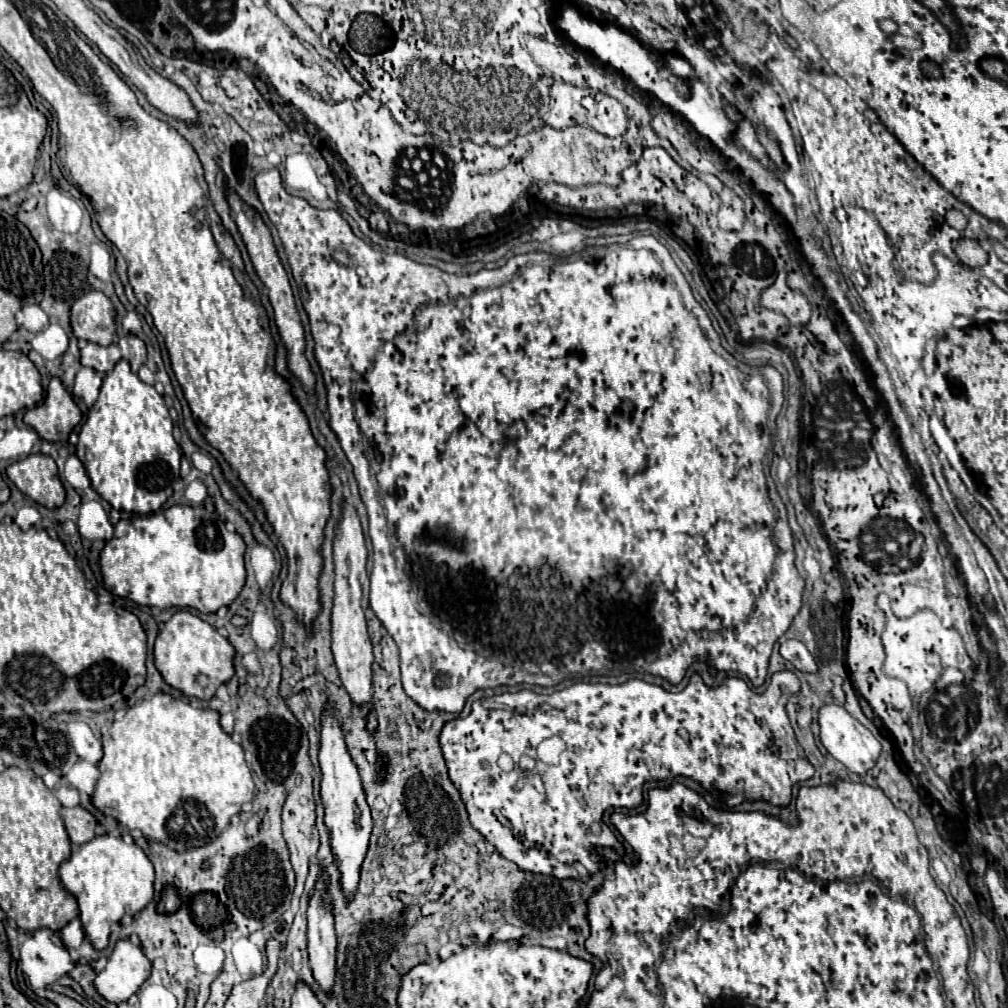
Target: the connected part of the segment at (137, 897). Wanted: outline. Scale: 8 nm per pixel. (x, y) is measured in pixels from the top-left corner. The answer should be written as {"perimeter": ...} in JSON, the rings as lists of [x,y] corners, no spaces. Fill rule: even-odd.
{"perimeter":[[[97,835],[91,841],[75,847],[71,857],[59,865],[59,877],[65,889],[79,903],[79,919],[95,949],[105,949],[109,943],[111,923],[117,923],[125,913],[141,911],[153,899],[155,871],[141,847],[127,845],[121,837]]]}

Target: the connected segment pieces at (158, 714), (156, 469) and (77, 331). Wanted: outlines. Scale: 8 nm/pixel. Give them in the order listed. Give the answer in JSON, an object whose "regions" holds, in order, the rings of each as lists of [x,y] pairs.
{"regions":[[[[157,693],[157,695],[151,695],[151,697],[143,699],[139,705],[129,707],[127,713],[123,715],[123,719],[113,721],[109,733],[103,733],[103,753],[105,755],[103,755],[101,763],[99,763],[101,777],[99,777],[93,793],[93,805],[99,811],[103,811],[105,815],[117,819],[123,827],[127,827],[127,829],[139,829],[147,839],[161,841],[161,843],[169,845],[175,851],[183,851],[183,849],[189,849],[189,847],[207,845],[213,839],[213,835],[217,837],[229,825],[229,819],[241,811],[241,805],[253,799],[253,787],[255,787],[255,783],[253,783],[253,777],[251,777],[249,767],[245,765],[243,747],[239,743],[235,743],[231,739],[231,735],[221,729],[221,725],[219,725],[219,713],[213,711],[213,709],[195,709],[189,703],[185,703],[181,699],[173,699],[167,693]]],[[[121,359],[111,373],[103,379],[99,399],[89,409],[87,421],[79,431],[77,457],[83,461],[93,489],[111,503],[117,511],[147,515],[163,507],[163,503],[173,493],[173,483],[179,481],[179,461],[181,451],[173,437],[173,421],[169,409],[165,407],[163,397],[155,391],[153,385],[143,383],[131,369],[125,359]]],[[[89,291],[71,307],[71,327],[77,339],[87,339],[99,345],[111,345],[115,339],[115,307],[101,291]]]]}

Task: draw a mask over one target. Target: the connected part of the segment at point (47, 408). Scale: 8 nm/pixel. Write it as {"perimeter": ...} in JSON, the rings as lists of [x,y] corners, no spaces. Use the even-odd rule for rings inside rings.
{"perimeter":[[[59,377],[51,379],[43,407],[25,413],[25,423],[49,443],[65,441],[79,421],[81,409]]]}

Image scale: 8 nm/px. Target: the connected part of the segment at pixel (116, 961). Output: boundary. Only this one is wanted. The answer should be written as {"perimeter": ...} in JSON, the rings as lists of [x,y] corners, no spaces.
{"perimeter":[[[129,939],[115,943],[115,949],[105,965],[95,977],[95,989],[111,1003],[127,1001],[145,979],[151,975],[151,963],[143,951]]]}

